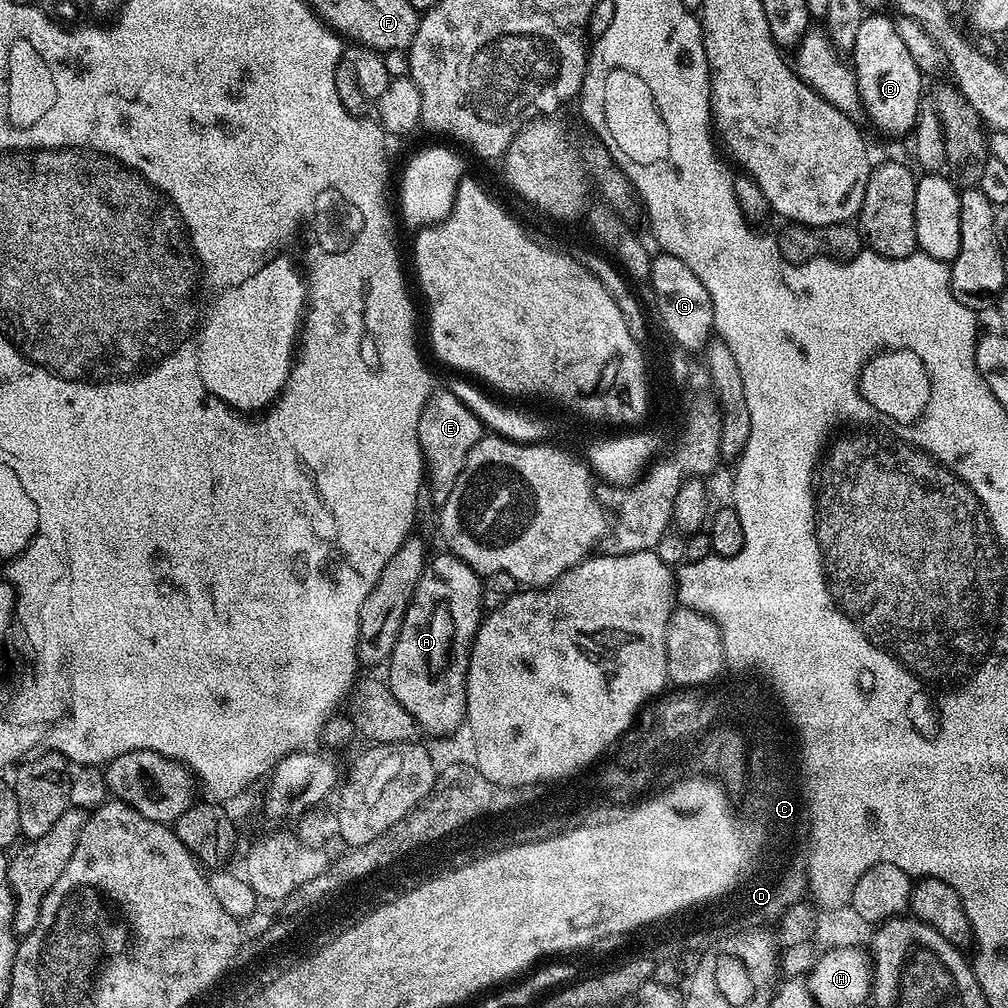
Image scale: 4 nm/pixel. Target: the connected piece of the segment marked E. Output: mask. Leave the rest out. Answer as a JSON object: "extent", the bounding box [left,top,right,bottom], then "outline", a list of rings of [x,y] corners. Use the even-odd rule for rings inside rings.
{"extent":[418,391,481,506],"outline":[[[433,391],[418,422],[418,442],[426,465],[426,492],[433,496],[437,505],[443,506],[446,498],[450,498],[450,490],[454,490],[454,482],[458,482],[462,466],[466,466],[466,454],[474,450],[481,435],[480,420],[452,392]]]}

